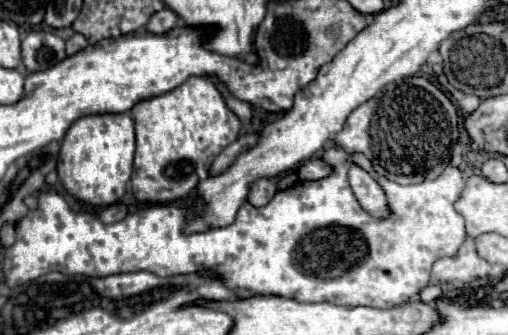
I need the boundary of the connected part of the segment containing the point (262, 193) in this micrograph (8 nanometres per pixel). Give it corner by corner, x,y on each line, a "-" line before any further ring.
257,180
249,192
249,204
253,206
267,206
277,192
275,180

